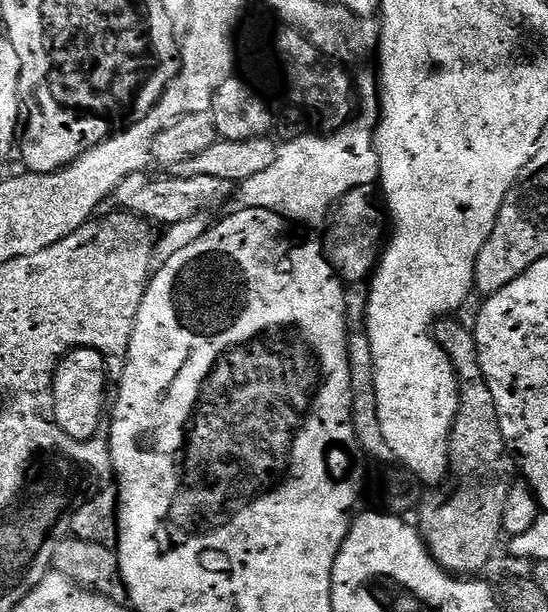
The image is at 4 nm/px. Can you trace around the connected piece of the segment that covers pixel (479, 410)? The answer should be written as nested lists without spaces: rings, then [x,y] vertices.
[[[442,319],[435,324],[432,332],[439,345],[445,349],[454,364],[455,372],[460,382],[460,402],[458,404],[458,418],[454,421],[454,434],[450,437],[450,460],[452,462],[452,481],[454,490],[450,498],[430,517],[430,522],[424,528],[426,548],[443,568],[455,575],[482,575],[490,565],[498,544],[504,538],[505,507],[509,495],[516,488],[516,481],[520,473],[516,464],[515,454],[512,452],[511,442],[502,432],[502,419],[498,416],[498,408],[490,390],[490,384],[482,376],[482,359],[473,332],[466,329],[458,319]]]

